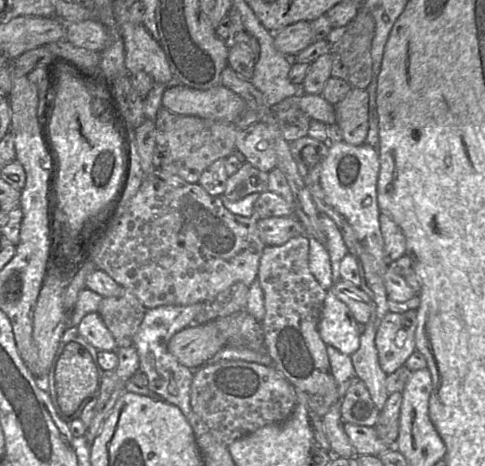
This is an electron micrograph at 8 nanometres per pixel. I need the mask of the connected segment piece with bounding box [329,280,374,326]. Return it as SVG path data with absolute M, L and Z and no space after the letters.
M346 280L333 283L329 290L348 306L361 326L368 322L374 310L374 303L364 290Z

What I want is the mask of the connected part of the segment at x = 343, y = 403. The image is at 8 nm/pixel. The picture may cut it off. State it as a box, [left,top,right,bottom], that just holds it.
[340,380,380,427]

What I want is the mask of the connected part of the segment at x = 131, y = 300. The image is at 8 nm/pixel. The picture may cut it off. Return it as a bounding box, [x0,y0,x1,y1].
[98,290,147,349]

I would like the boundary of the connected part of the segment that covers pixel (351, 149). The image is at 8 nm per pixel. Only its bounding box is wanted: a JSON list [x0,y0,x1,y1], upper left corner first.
[319,141,416,302]

